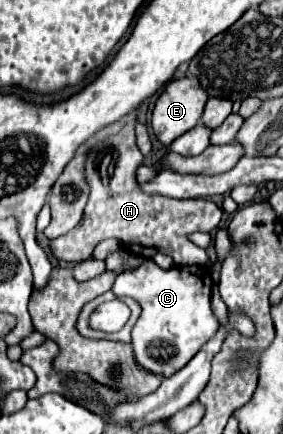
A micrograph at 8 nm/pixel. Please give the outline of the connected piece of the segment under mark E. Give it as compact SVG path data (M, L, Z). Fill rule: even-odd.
M195 77L167 83L153 107L151 127L155 137L169 147L171 141L193 129L203 115L207 97Z

